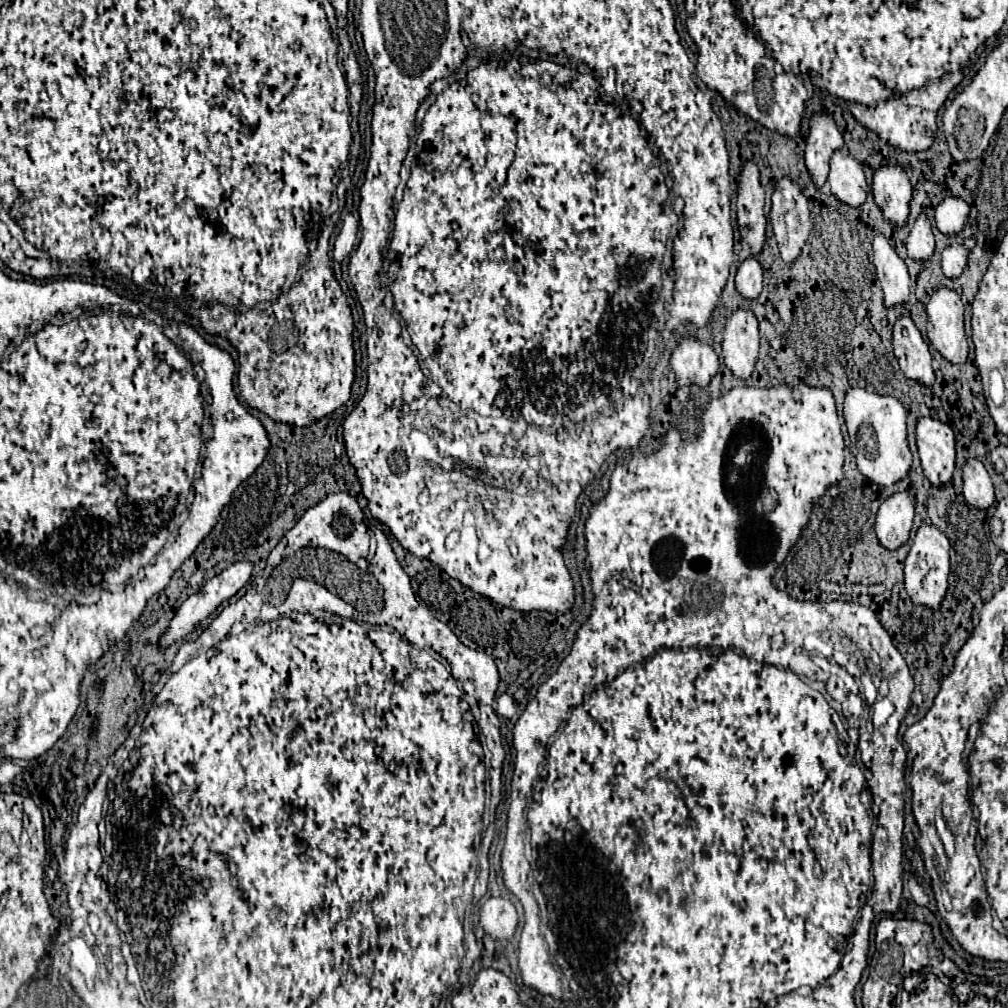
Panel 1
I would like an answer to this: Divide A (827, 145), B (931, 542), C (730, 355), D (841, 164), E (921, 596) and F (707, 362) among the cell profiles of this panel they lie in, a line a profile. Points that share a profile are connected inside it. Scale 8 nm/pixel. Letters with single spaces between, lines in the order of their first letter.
A
B E
C
D
F

